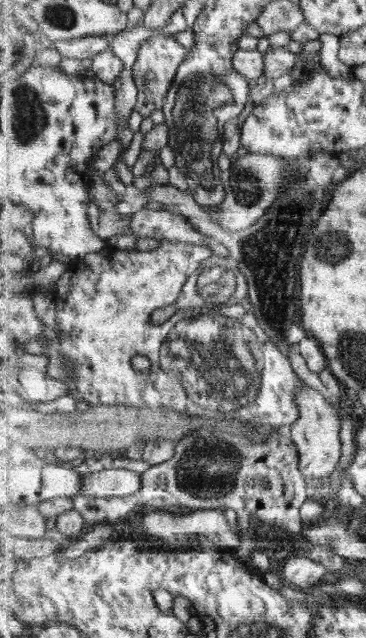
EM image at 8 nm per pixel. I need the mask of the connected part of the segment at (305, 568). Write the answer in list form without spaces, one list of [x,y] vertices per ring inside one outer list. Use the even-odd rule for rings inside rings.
[[[294,554],[283,565],[282,581],[284,584],[291,584],[295,587],[310,588],[316,586],[318,581],[322,581],[322,577],[328,571],[328,567],[323,563]]]

